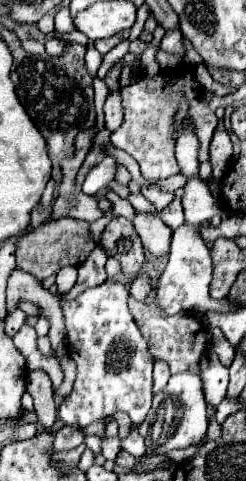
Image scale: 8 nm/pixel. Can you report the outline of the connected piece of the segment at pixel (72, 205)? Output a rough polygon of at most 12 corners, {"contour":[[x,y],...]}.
{"contour":[[94,128],[76,136],[74,156],[60,164],[62,180],[50,220],[104,216],[96,199],[76,188]]}

